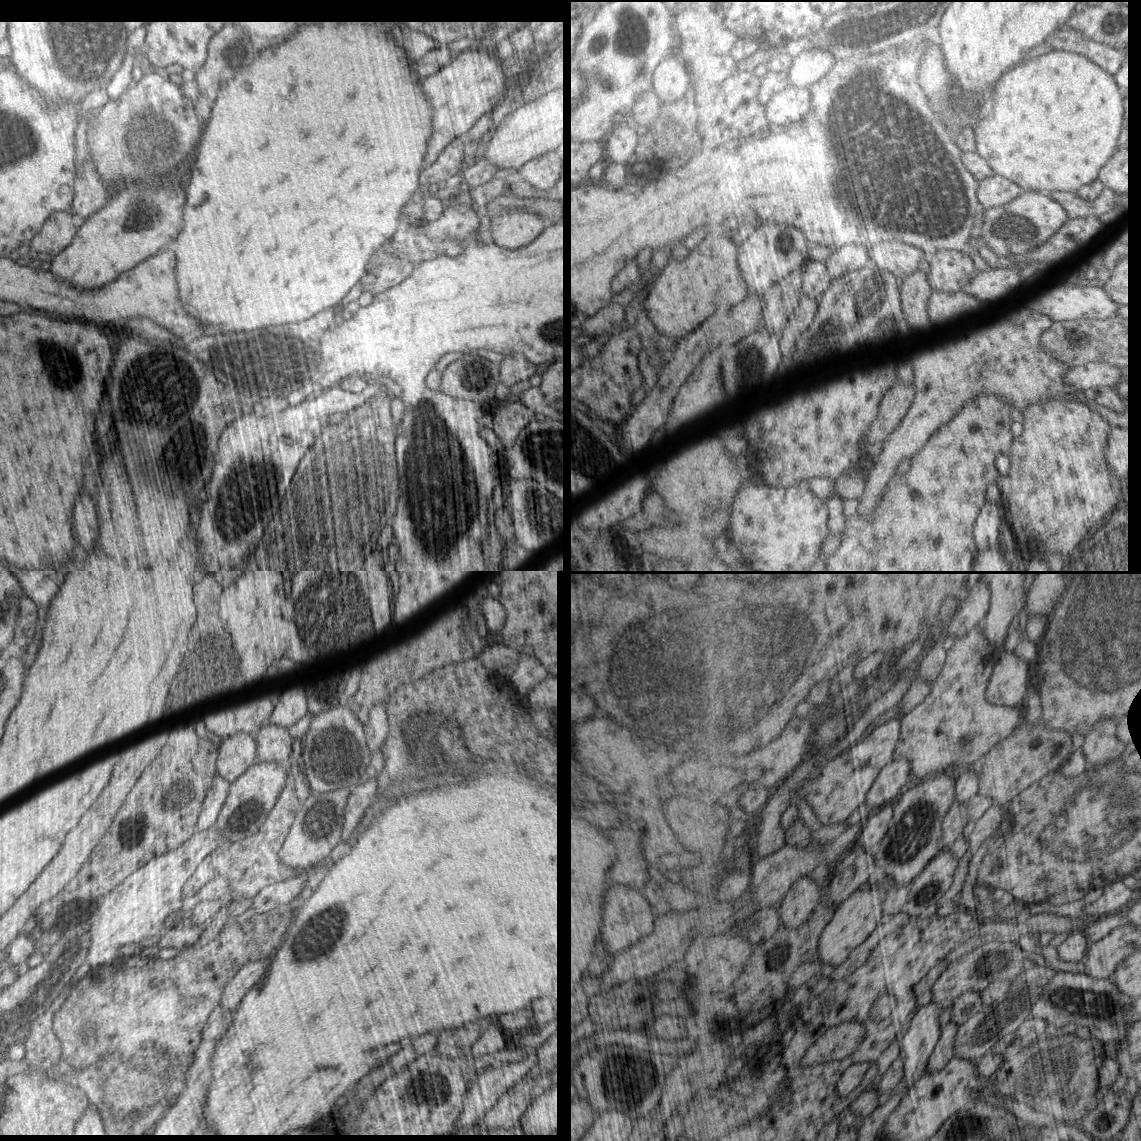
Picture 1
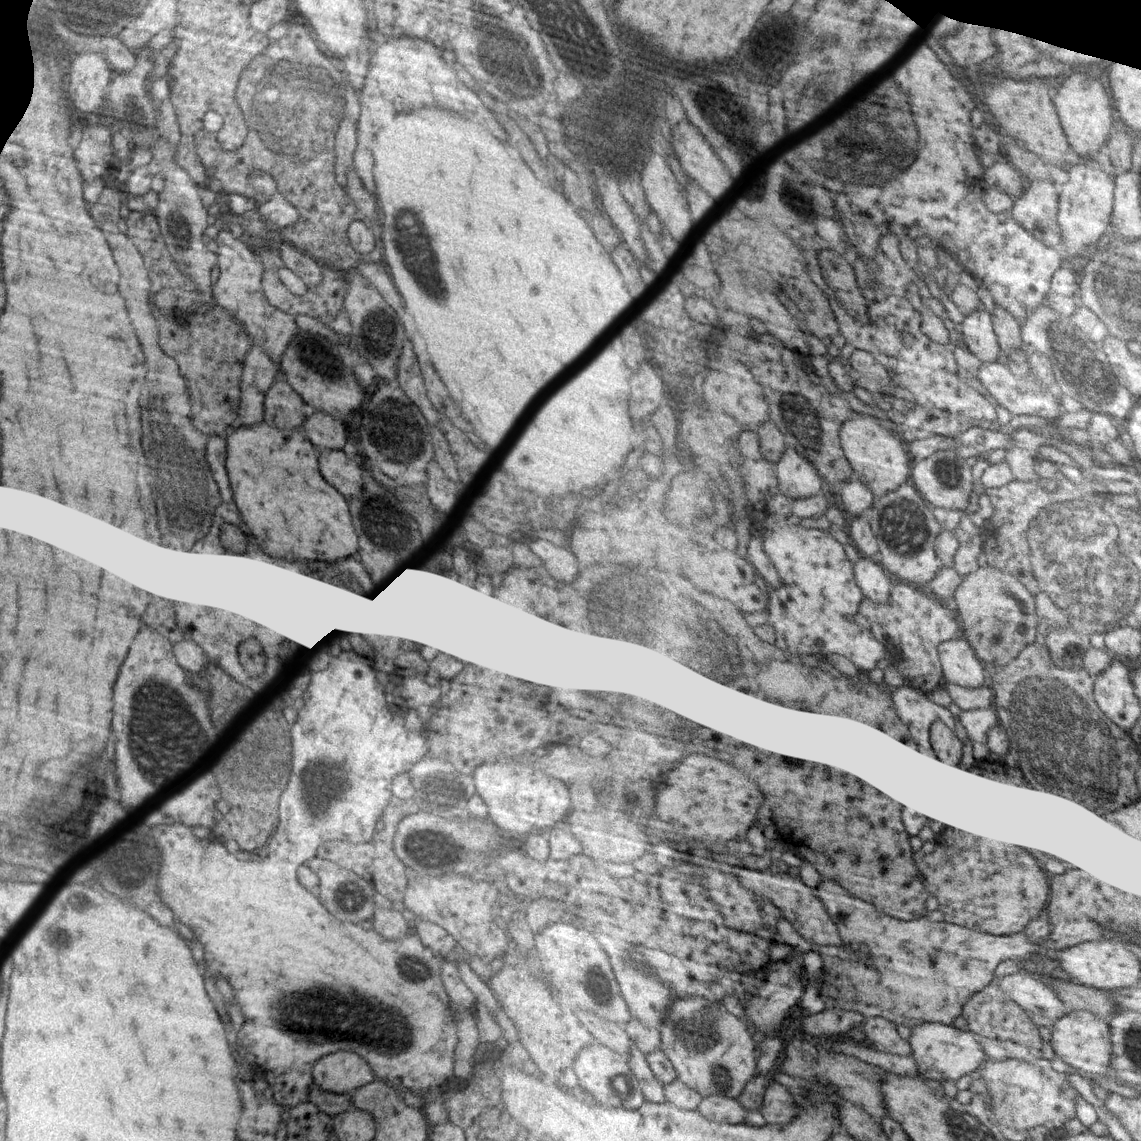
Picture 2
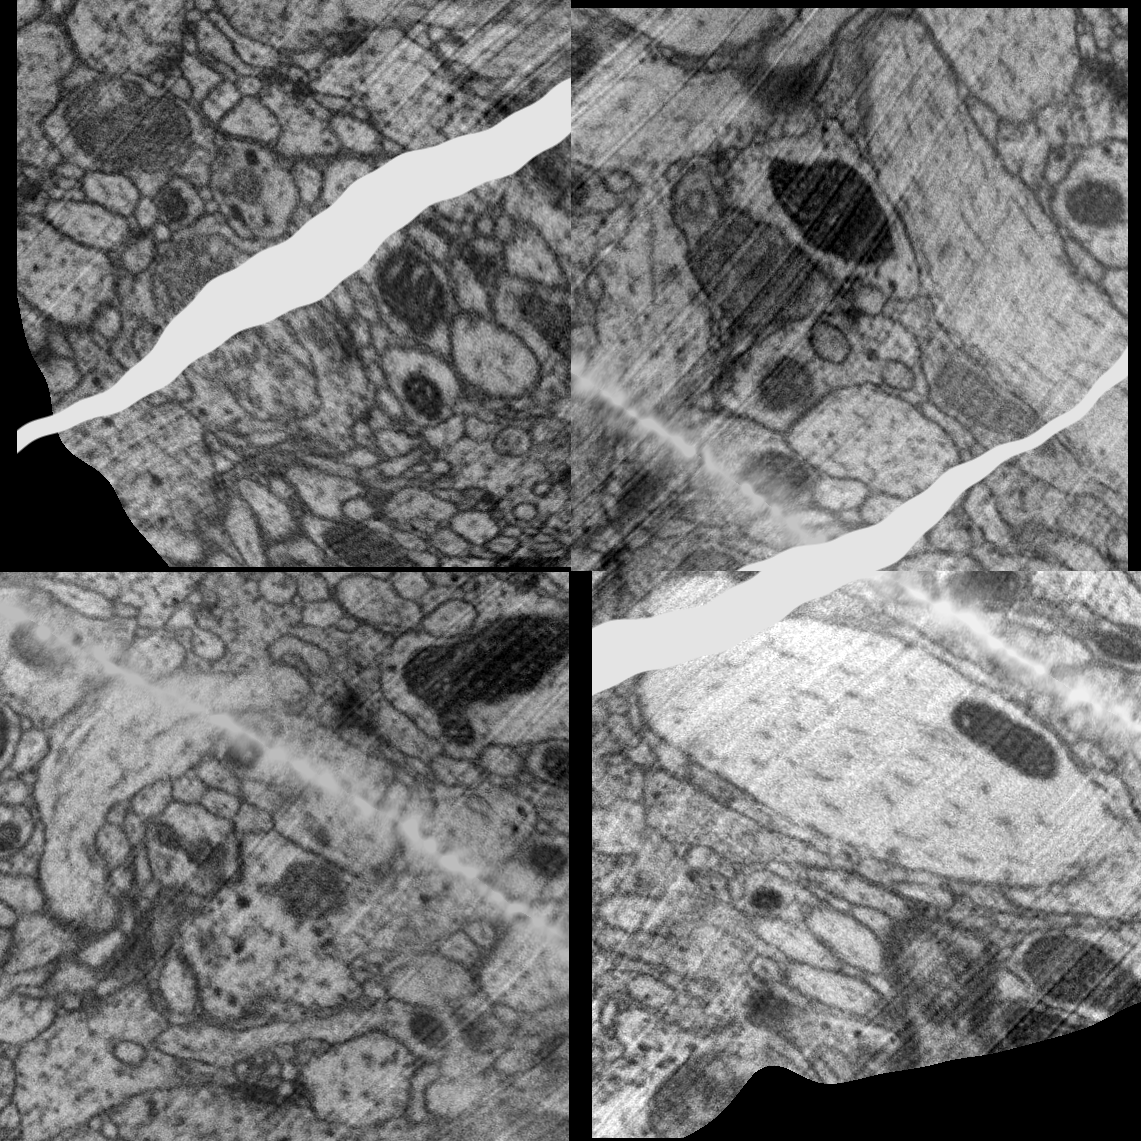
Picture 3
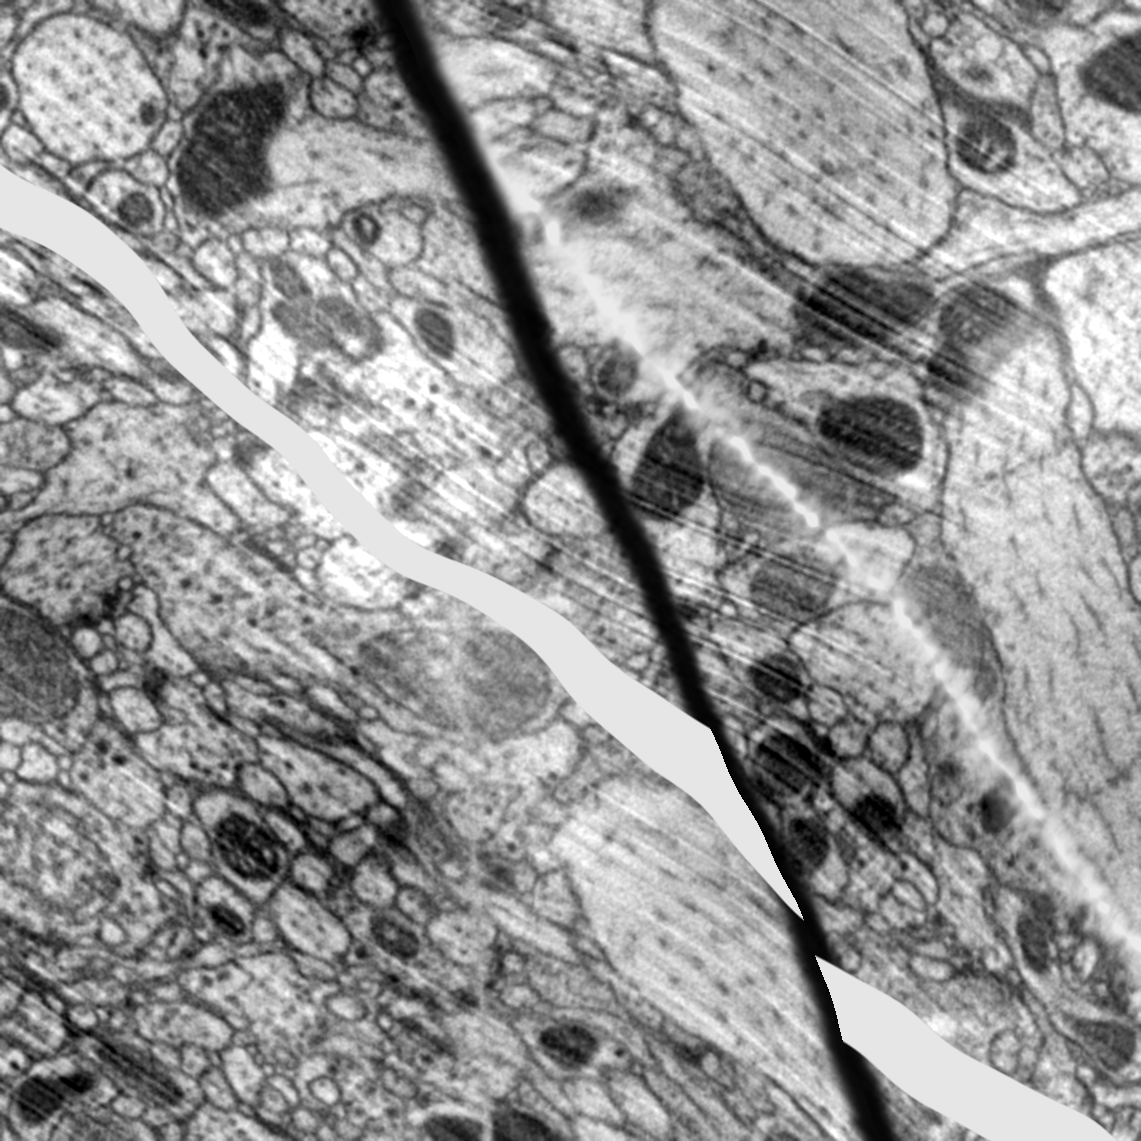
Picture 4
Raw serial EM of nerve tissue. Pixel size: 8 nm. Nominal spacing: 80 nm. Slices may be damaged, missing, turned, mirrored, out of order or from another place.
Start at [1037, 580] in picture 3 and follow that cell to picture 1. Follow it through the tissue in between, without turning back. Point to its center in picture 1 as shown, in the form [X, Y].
[135, 909]

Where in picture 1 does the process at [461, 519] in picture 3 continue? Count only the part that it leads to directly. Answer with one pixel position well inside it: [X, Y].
[921, 1039]

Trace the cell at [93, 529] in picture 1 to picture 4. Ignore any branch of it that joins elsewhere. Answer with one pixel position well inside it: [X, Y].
[1082, 415]

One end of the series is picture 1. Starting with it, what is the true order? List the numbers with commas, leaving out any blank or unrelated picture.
1, 4, 2, 3

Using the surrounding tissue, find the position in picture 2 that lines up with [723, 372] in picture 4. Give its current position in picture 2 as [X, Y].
[242, 834]

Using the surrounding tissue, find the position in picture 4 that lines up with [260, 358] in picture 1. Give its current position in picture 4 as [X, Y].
[862, 307]

